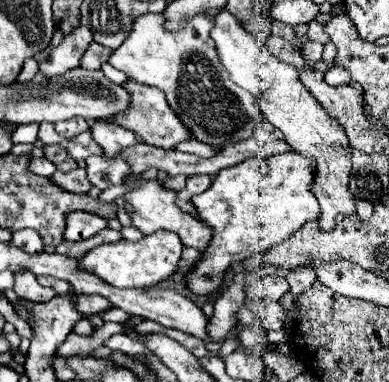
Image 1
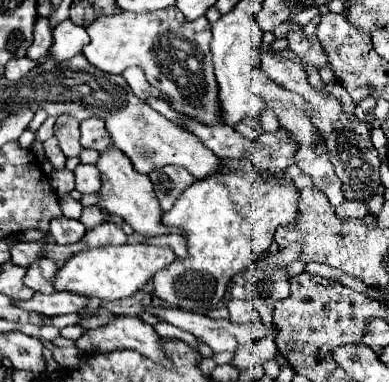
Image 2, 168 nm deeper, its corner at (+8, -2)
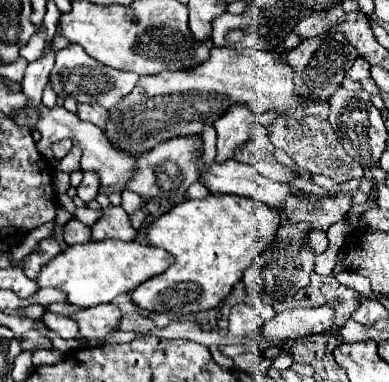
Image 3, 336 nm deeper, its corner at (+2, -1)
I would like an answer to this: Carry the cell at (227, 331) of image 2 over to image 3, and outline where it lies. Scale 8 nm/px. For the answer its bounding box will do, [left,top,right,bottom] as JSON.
[258,306,334,340]

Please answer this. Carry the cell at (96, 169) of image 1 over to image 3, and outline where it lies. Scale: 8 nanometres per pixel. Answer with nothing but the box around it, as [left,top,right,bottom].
[78,172,100,204]

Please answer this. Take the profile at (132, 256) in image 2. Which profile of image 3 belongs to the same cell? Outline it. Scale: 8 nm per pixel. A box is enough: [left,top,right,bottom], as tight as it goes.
[34,240,174,308]

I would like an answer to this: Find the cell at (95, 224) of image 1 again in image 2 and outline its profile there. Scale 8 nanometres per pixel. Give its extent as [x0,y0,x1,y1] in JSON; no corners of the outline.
[50,217,86,245]

